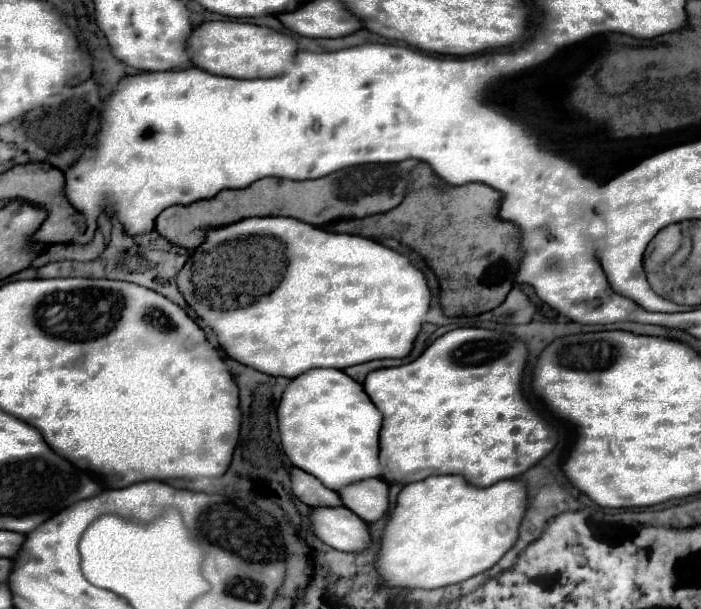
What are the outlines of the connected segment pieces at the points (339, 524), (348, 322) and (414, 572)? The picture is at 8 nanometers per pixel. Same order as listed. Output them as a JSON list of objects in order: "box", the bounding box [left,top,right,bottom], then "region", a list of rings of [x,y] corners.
[{"box":[314,508,370,552],"region":[[[314,508],[314,534],[340,552],[362,552],[370,544],[370,532],[364,520],[348,508]]]},{"box":[178,216,430,378],"region":[[[266,216],[266,218],[246,218],[230,226],[222,226],[216,230],[210,230],[204,244],[196,248],[192,258],[184,264],[184,268],[178,274],[178,288],[184,294],[186,302],[192,306],[192,310],[206,320],[206,324],[212,328],[216,340],[220,346],[228,352],[230,358],[256,368],[264,374],[272,376],[286,376],[296,378],[312,368],[338,368],[344,370],[354,364],[378,360],[378,358],[406,358],[412,352],[414,340],[426,322],[426,314],[430,310],[430,286],[426,282],[426,276],[422,270],[418,270],[408,256],[382,246],[370,238],[354,236],[354,234],[334,234],[326,232],[322,228],[304,224],[296,218],[280,218],[280,216]]]},{"box":[378,476,528,590],"region":[[[430,476],[406,484],[384,528],[378,570],[390,586],[426,590],[482,574],[516,544],[526,508],[528,488],[518,478],[488,488],[476,488],[462,476]]]}]

